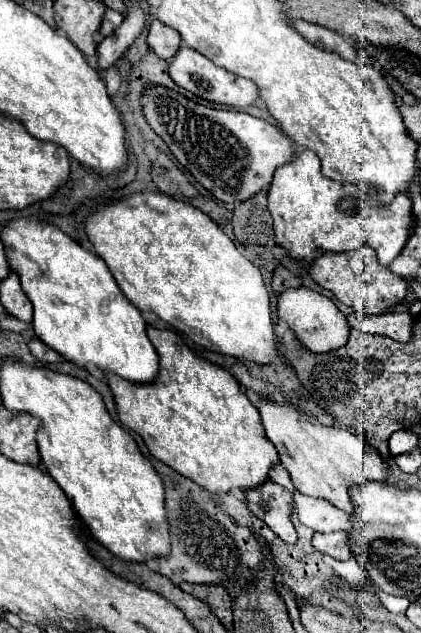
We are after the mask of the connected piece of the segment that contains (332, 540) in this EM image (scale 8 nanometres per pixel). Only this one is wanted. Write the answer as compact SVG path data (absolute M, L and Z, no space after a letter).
M343 531L315 533L313 535L313 547L325 555L331 555L333 559L339 559L339 561L345 561L351 557L349 539L347 539L347 533L343 533Z

